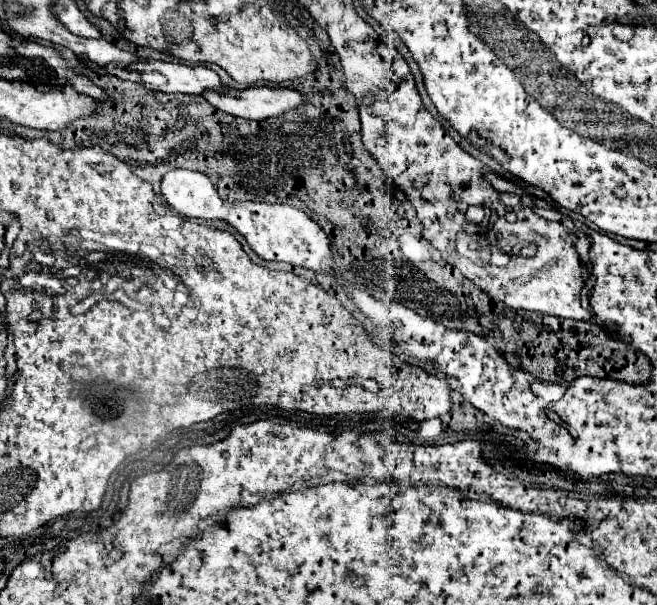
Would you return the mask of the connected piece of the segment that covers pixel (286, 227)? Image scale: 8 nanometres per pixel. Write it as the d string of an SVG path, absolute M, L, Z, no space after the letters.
M192 170L166 172L162 178L162 196L184 218L228 222L232 228L236 228L246 238L248 246L258 254L257 256L251 252L254 256L253 261L257 261L254 262L256 264L273 270L292 271L299 276L300 270L326 274L336 268L326 232L316 222L312 222L302 210L298 210L294 206L268 204L268 202L228 202L228 200L222 200L216 194L214 184L202 172L192 172Z

